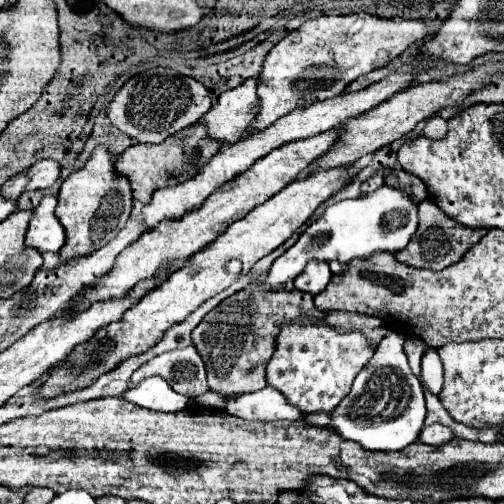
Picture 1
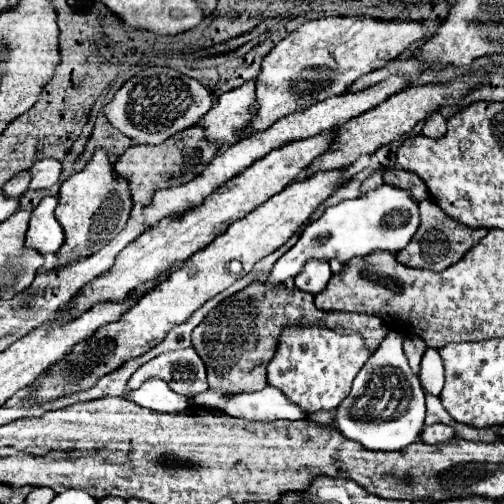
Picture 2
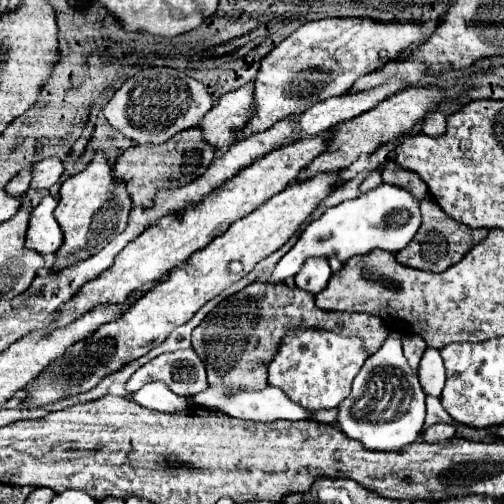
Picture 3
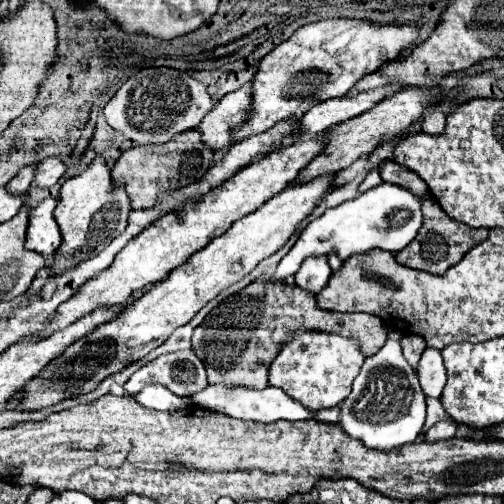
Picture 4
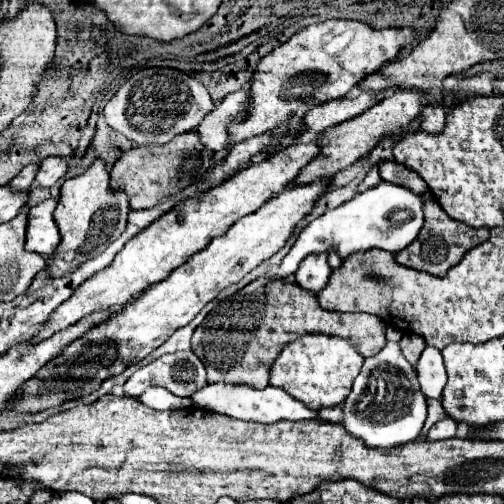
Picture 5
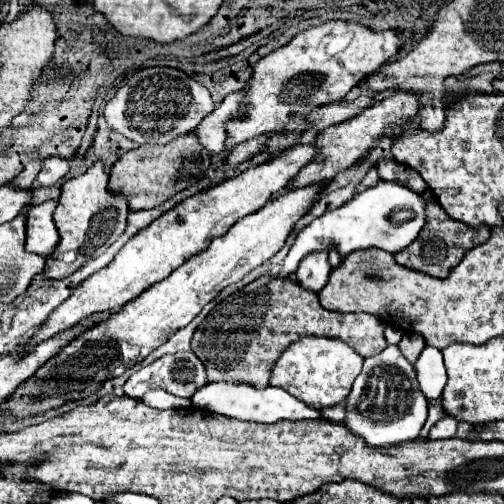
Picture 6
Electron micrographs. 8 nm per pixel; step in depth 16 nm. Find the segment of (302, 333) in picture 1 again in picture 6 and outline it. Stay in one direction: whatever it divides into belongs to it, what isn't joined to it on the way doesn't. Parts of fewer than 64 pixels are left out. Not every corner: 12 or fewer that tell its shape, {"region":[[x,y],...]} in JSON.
{"region":[[302,336],[270,384],[336,406],[362,370],[342,340]]}

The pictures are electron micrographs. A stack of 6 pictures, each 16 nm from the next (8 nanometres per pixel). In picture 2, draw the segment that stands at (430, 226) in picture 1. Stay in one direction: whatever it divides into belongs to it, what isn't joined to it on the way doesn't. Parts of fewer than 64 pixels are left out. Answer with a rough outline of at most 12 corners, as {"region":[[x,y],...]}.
{"region":[[420,202],[420,228],[396,260],[442,272],[488,234]]}

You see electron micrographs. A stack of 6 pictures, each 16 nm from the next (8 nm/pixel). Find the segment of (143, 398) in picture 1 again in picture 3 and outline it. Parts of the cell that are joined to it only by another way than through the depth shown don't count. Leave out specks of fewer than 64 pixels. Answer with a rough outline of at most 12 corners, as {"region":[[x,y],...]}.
{"region":[[150,382],[130,394],[140,406],[180,412],[188,398],[174,394],[162,382]]}

